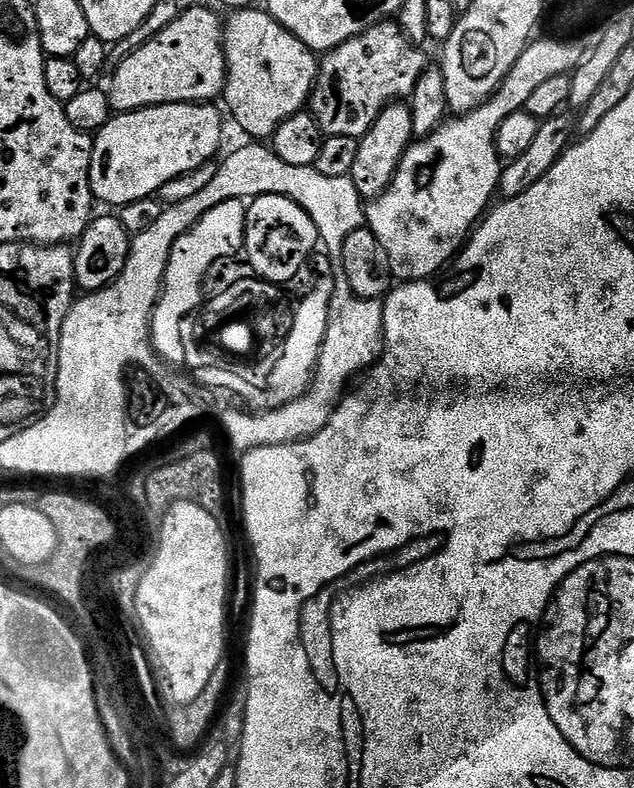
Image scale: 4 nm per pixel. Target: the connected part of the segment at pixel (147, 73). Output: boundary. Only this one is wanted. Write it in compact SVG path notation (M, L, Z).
M197 6L183 12L166 30L150 38L146 46L134 50L134 54L115 65L112 85L106 88L111 111L119 114L137 112L139 108L157 108L160 104L215 101L228 82L225 35L225 25L210 9Z

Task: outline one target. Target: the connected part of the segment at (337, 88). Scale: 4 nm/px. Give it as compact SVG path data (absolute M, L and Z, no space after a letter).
M395 19L384 20L378 26L342 42L319 61L316 69L316 84L312 87L310 111L318 122L324 136L365 136L374 126L378 114L393 102L411 97L418 78L422 78L430 60L424 57L423 47L412 44L400 29Z

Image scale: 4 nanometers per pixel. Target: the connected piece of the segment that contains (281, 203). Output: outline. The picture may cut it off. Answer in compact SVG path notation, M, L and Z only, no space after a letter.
M282 195L253 197L250 208L252 214L247 241L254 270L263 275L268 285L275 281L281 282L283 286L289 285L307 260L309 262L314 248L320 244L320 231L308 212Z

